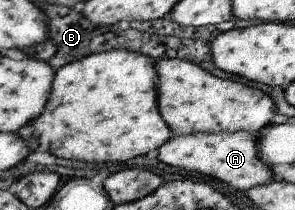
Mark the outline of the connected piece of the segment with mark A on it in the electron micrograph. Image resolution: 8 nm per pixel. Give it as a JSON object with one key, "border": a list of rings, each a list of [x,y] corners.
{"border":[[[249,131],[177,135],[169,142],[163,143],[163,148],[157,150],[157,158],[169,166],[201,172],[237,190],[246,191],[254,186],[276,180],[272,170],[258,157],[257,146],[255,134]]]}

